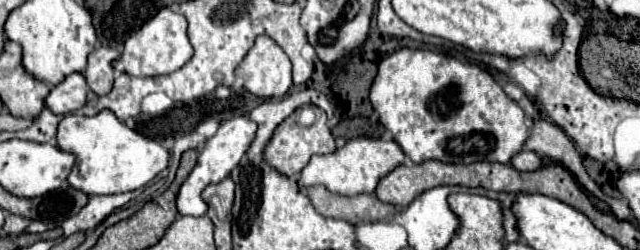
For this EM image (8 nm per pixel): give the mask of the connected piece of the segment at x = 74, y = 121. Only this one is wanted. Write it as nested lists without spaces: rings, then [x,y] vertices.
[[[102,110],[96,116],[66,114],[58,124],[58,146],[76,156],[76,164],[68,176],[70,186],[88,196],[138,190],[168,166],[168,150],[164,146],[128,128],[110,110]]]

